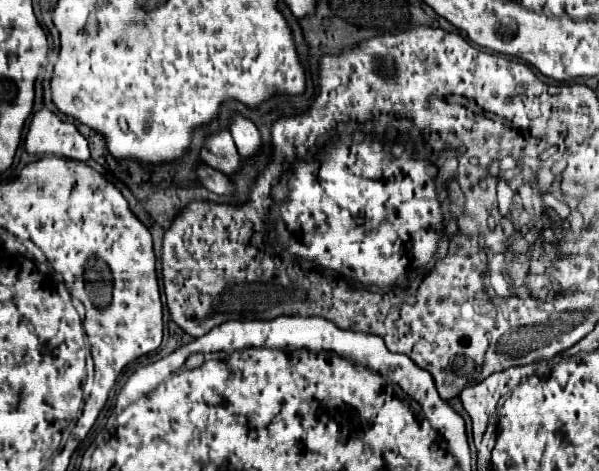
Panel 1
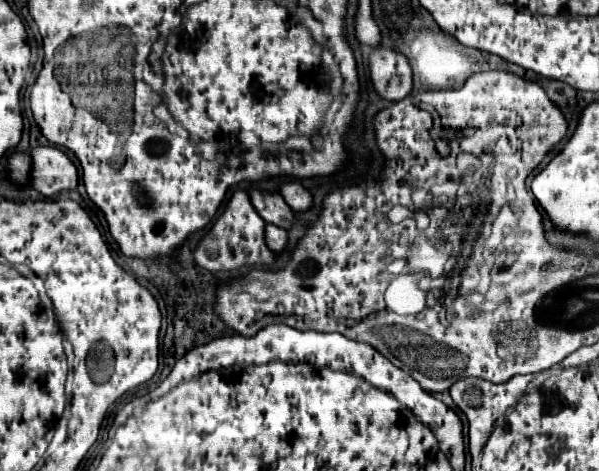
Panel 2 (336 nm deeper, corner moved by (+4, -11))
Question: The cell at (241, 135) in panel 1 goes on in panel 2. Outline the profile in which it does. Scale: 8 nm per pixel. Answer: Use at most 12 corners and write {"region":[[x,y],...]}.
{"region":[[283,183],[279,195],[293,211],[311,207],[301,183]]}

